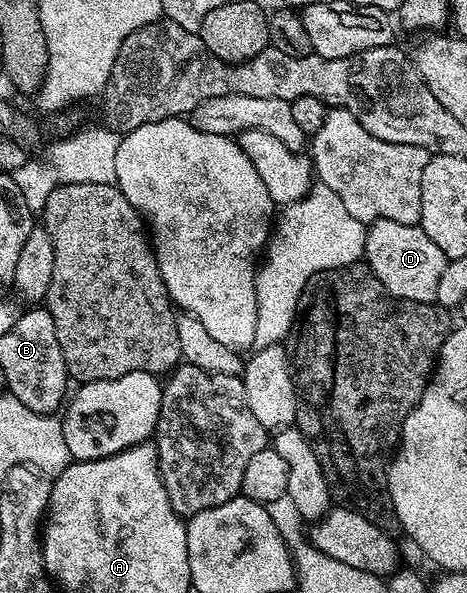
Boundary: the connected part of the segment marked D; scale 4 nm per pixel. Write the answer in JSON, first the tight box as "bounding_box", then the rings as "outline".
{"bounding_box":[363,219,449,303],"outline":[[[380,219],[367,228],[363,262],[382,281],[388,294],[406,303],[435,303],[438,281],[449,265],[449,259],[426,237],[418,225],[398,225],[398,221]]]}

